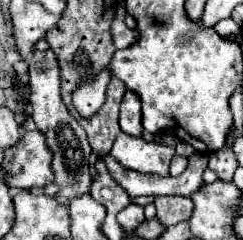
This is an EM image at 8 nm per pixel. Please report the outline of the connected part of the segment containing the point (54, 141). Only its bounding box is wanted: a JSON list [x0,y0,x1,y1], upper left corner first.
[27,51,93,201]

